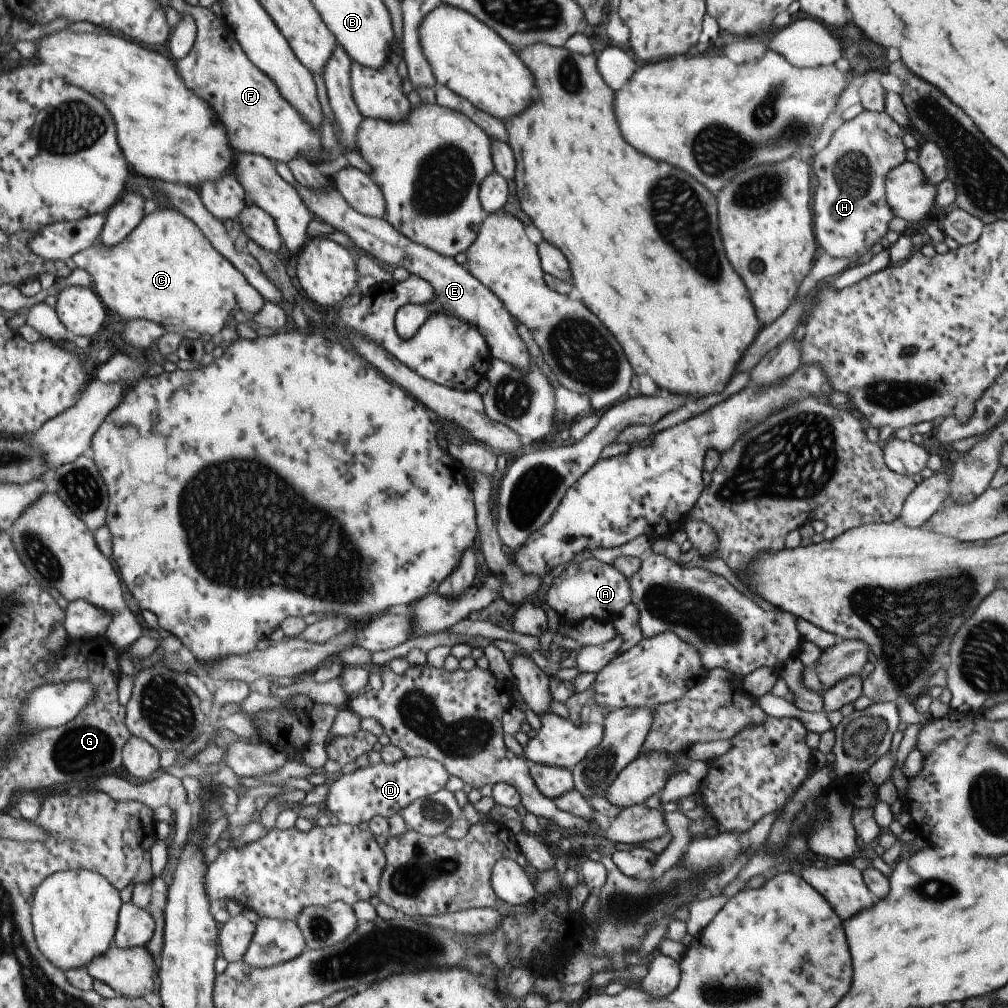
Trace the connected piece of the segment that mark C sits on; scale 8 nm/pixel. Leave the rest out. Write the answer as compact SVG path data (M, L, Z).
M160 206L155 212L143 215L141 222L139 222L119 244L107 248L107 246L103 246L102 243L96 242L85 250L79 250L79 252L71 254L71 260L78 269L87 272L92 282L93 291L100 298L100 301L105 305L107 310L116 312L123 321L145 319L149 322L155 322L155 324L159 324L159 326L165 330L165 333L183 333L185 330L191 330L191 332L209 334L209 336L212 337L213 334L219 333L219 330L221 330L223 326L226 326L229 320L234 319L233 316L235 312L242 312L249 317L251 314L257 314L257 312L261 310L261 306L263 306L264 298L250 284L247 284L243 275L238 270L235 270L235 267L230 262L227 262L227 259L223 258L223 256L211 246L211 243L203 236L203 233L191 220L185 218L183 214L169 206Z

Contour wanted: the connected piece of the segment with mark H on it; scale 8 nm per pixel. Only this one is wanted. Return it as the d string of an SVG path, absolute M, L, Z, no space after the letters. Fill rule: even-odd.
M883 110L881 112L875 111L863 111L856 115L853 119L843 122L835 132L833 132L828 144L819 152L812 153L813 158L809 160L809 165L812 168L813 176L815 176L815 190L813 190L813 236L815 237L815 242L817 246L820 247L825 253L833 258L846 258L848 260L848 267L859 263L860 261L866 259L877 249L879 245L879 240L887 234L888 224L892 218L895 217L895 214L889 210L887 202L885 202L885 174L889 170L893 170L895 166L899 166L903 161L906 160L907 148L902 143L902 137L905 133L909 131L908 128L900 127L890 116L887 116L887 113Z

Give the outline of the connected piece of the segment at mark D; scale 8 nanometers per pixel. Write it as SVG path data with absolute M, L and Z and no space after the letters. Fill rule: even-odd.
M405 757L393 764L385 764L381 761L347 774L340 771L337 775L331 777L331 780L327 783L327 795L321 806L328 816L333 815L339 823L349 824L349 826L357 826L359 822L368 822L375 815L388 819L394 814L400 814L401 810L407 804L411 804L413 800L433 794L439 789L445 789L448 776L449 774L442 764L428 758Z

